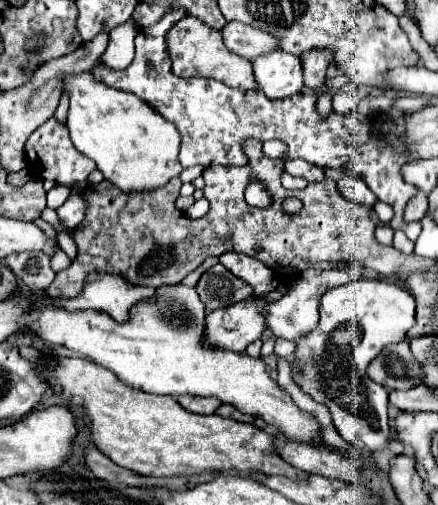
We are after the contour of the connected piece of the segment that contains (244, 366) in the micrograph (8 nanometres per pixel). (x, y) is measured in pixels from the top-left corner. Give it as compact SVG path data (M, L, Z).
M163 285L157 289L155 299L135 305L131 309L131 317L127 323L117 323L105 313L95 311L75 311L69 313L61 307L41 307L39 321L29 329L39 335L45 343L53 347L67 347L75 353L83 353L91 357L97 365L113 371L125 385L133 389L141 389L157 395L201 395L201 397L217 397L221 403L235 405L239 411L263 417L269 425L277 425L287 439L303 441L303 443L321 443L321 431L313 417L299 411L291 397L269 377L267 365L261 359L253 359L245 353L231 353L221 349L211 349L203 345L203 321L205 321L205 305L201 303L195 289L185 285Z

